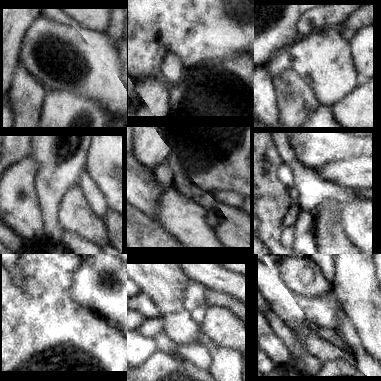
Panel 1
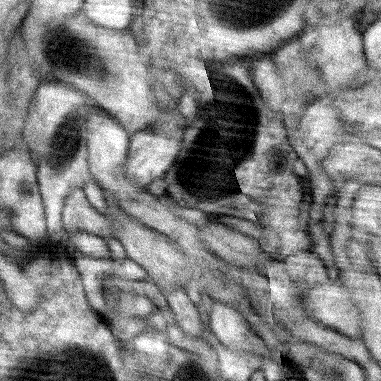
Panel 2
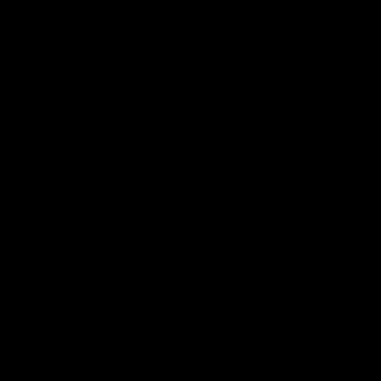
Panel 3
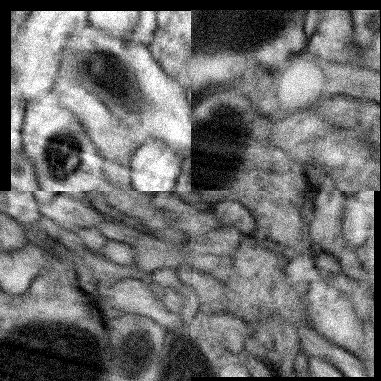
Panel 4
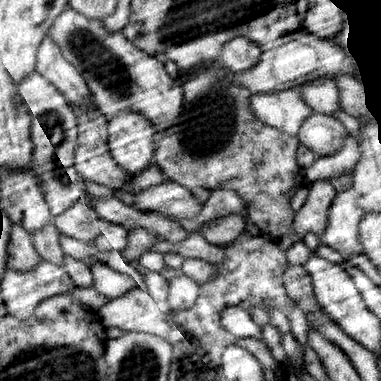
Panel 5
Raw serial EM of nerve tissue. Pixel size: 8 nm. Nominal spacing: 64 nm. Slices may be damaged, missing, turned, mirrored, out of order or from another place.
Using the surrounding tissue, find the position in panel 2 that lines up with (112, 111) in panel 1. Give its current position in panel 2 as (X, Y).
(108, 106)

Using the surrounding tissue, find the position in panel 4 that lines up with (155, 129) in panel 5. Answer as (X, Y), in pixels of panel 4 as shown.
(176, 164)

